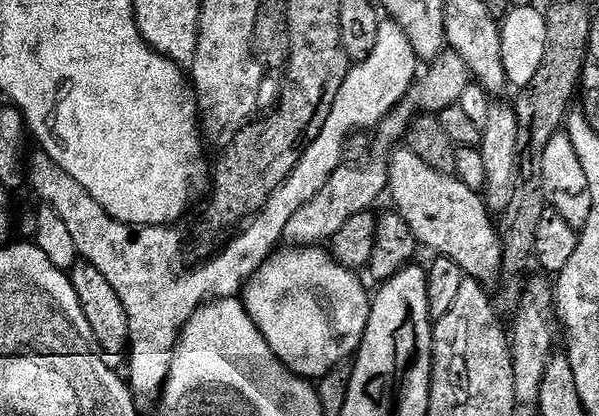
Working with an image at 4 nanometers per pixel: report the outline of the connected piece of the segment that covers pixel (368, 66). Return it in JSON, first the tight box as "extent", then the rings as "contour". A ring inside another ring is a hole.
{"extent":[27,22,419,397],"contour":[[[382,22],[379,26],[379,39],[375,42],[375,50],[371,50],[366,60],[358,60],[350,67],[347,78],[343,78],[343,86],[339,86],[335,106],[331,106],[331,114],[327,114],[327,123],[324,124],[323,130],[319,130],[319,138],[315,138],[315,142],[311,142],[311,146],[305,148],[301,160],[295,166],[293,173],[285,179],[283,186],[275,189],[261,211],[232,237],[233,241],[230,239],[220,251],[210,255],[206,259],[209,260],[206,264],[201,264],[198,268],[183,273],[182,276],[181,236],[176,232],[178,230],[176,227],[124,224],[111,218],[103,210],[103,206],[99,206],[99,202],[95,202],[95,198],[91,198],[91,194],[87,194],[87,190],[83,190],[83,186],[79,186],[79,182],[75,182],[75,178],[71,178],[71,174],[67,174],[67,170],[63,170],[47,153],[40,150],[34,151],[34,156],[32,153],[27,164],[28,187],[33,187],[45,199],[42,201],[53,208],[55,214],[59,214],[59,218],[63,218],[63,223],[67,225],[71,238],[75,238],[78,257],[84,263],[95,266],[95,270],[99,270],[99,274],[103,274],[107,282],[111,282],[115,294],[119,294],[119,302],[123,302],[127,310],[131,341],[127,383],[138,397],[153,395],[156,397],[164,389],[165,379],[169,376],[169,364],[173,360],[173,350],[177,347],[177,341],[181,338],[181,329],[185,327],[185,323],[201,309],[202,304],[208,304],[210,300],[227,300],[236,297],[244,289],[245,283],[257,272],[259,266],[273,255],[280,245],[277,243],[282,243],[287,222],[291,222],[293,215],[303,206],[307,206],[307,202],[311,202],[311,198],[315,198],[315,194],[319,194],[323,186],[327,186],[327,178],[331,178],[331,174],[335,174],[335,170],[342,167],[345,160],[345,144],[349,136],[356,132],[372,130],[371,128],[376,129],[380,125],[381,121],[405,99],[405,95],[413,87],[419,76],[417,67],[419,67],[419,61],[405,31],[398,24]]]}

